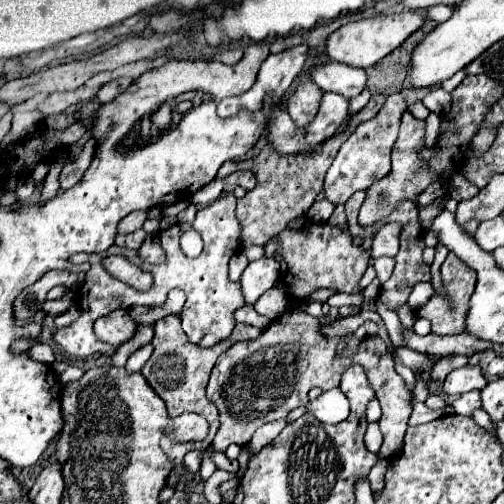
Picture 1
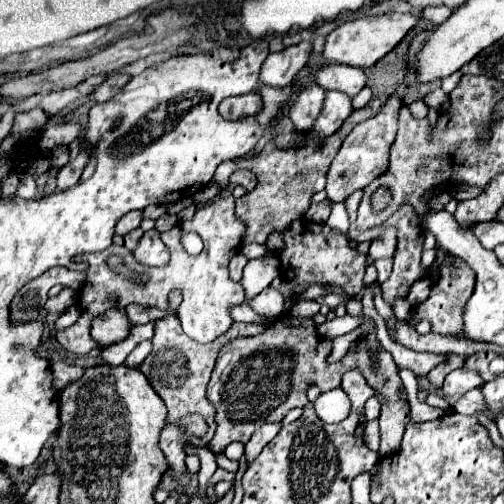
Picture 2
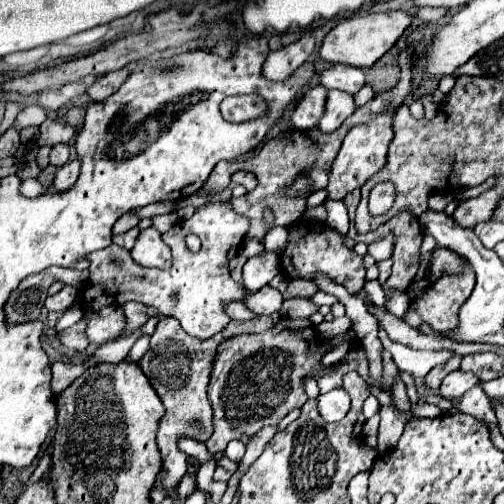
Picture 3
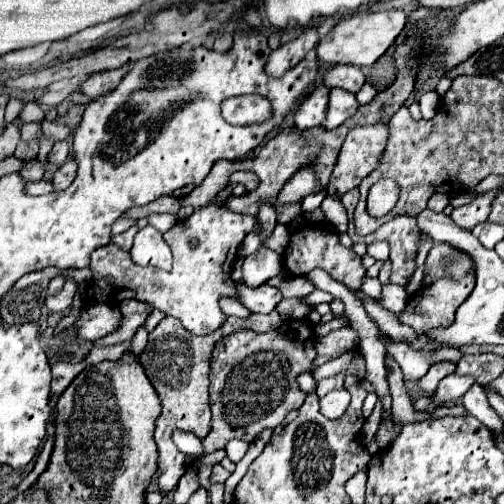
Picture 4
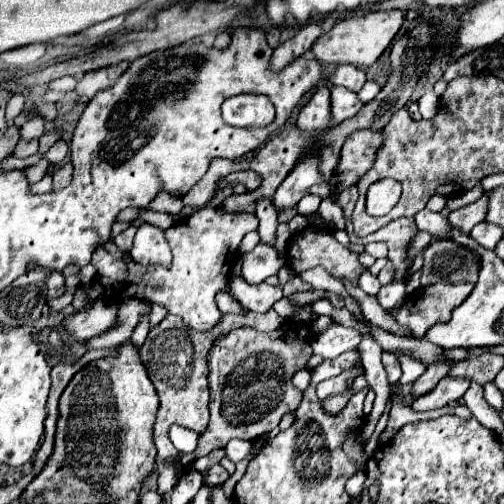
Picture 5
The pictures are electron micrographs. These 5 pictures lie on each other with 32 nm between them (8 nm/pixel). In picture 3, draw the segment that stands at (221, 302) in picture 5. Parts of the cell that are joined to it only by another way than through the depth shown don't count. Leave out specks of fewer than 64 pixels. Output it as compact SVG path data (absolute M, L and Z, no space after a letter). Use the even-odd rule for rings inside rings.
M236 302L236 304L226 304L226 312L228 316L232 316L232 320L250 320L250 318L256 318L256 314L244 304L244 302Z

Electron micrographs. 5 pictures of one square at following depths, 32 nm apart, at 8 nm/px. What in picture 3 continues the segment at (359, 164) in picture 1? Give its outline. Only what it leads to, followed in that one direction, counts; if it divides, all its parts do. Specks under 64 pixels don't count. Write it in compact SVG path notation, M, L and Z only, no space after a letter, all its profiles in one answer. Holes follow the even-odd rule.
M386 108L380 116L376 116L374 120L354 126L348 136L344 138L344 144L332 164L332 172L330 172L330 180L326 186L328 198L330 200L342 200L346 194L350 194L356 188L362 188L364 182L368 178L372 178L376 172L380 172L380 168L384 168L386 164L386 154L388 154L388 144L392 142L394 136L394 126L392 126L392 118L394 118L394 108Z

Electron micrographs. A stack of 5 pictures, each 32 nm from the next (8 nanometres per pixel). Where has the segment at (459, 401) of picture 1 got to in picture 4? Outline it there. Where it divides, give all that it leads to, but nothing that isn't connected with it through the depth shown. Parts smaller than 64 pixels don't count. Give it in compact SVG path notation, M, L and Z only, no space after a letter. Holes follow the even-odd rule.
M474 384L464 396L462 396L462 406L468 414L476 416L484 426L488 426L494 432L502 432L502 420L494 412L494 408L488 404L486 392L480 384Z

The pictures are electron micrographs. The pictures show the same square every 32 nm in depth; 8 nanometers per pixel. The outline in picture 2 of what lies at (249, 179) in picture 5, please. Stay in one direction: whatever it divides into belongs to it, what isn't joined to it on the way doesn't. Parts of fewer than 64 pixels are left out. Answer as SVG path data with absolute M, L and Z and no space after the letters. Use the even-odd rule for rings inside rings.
M246 170L234 172L234 174L230 176L227 188L233 188L237 185L244 186L246 190L254 190L254 186L256 186L256 176L254 176L252 172L246 172Z

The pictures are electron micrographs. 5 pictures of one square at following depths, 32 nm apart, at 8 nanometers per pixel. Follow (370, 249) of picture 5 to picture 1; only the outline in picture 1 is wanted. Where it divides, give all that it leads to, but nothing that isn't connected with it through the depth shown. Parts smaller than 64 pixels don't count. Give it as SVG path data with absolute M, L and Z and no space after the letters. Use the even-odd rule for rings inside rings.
M396 222L384 224L378 234L374 236L372 242L372 258L380 258L380 256L396 256L400 250L400 232L402 226Z

